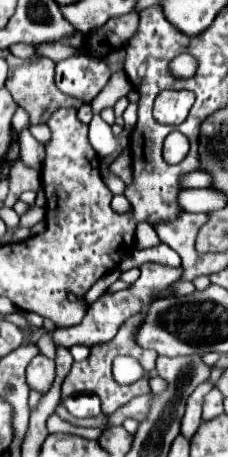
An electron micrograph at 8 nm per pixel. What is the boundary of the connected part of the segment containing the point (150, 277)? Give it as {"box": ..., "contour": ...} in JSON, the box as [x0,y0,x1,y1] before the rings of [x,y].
{"box":[52,264,182,348],"contour":[[[142,264],[142,274],[140,278],[130,286],[130,290],[122,290],[122,292],[114,292],[112,296],[100,296],[90,308],[88,314],[84,316],[84,320],[78,326],[70,326],[70,328],[56,328],[52,334],[52,340],[56,346],[64,346],[64,348],[72,348],[74,344],[84,344],[84,346],[94,346],[94,344],[102,344],[108,342],[116,336],[118,328],[122,326],[124,320],[128,320],[130,316],[134,316],[136,312],[140,312],[142,308],[146,308],[150,304],[150,298],[154,292],[164,290],[168,284],[180,280],[182,270],[180,268],[168,268],[162,264]]]}

